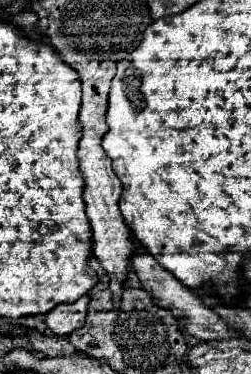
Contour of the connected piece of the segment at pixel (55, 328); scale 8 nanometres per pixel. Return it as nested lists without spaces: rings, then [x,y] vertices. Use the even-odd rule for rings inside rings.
[[[84,294],[80,300],[76,300],[76,304],[60,304],[52,312],[44,314],[44,322],[54,334],[60,336],[70,334],[72,330],[84,324],[88,304],[90,304],[90,294]]]

